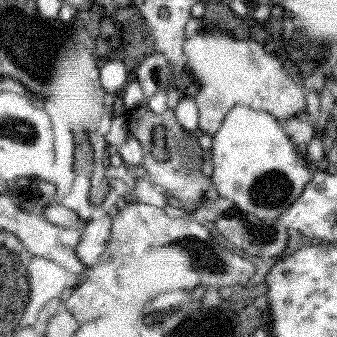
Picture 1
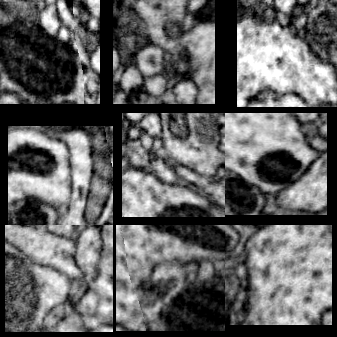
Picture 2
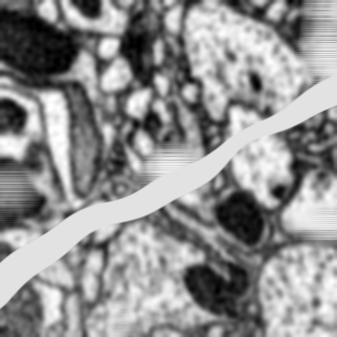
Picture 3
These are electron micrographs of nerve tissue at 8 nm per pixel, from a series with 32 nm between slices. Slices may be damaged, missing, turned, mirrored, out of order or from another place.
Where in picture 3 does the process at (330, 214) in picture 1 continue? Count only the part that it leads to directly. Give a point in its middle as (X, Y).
(320, 192)

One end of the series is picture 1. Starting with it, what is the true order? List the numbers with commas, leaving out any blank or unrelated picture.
1, 2, 3

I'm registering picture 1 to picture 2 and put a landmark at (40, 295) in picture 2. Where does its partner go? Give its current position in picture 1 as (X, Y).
(35, 288)

